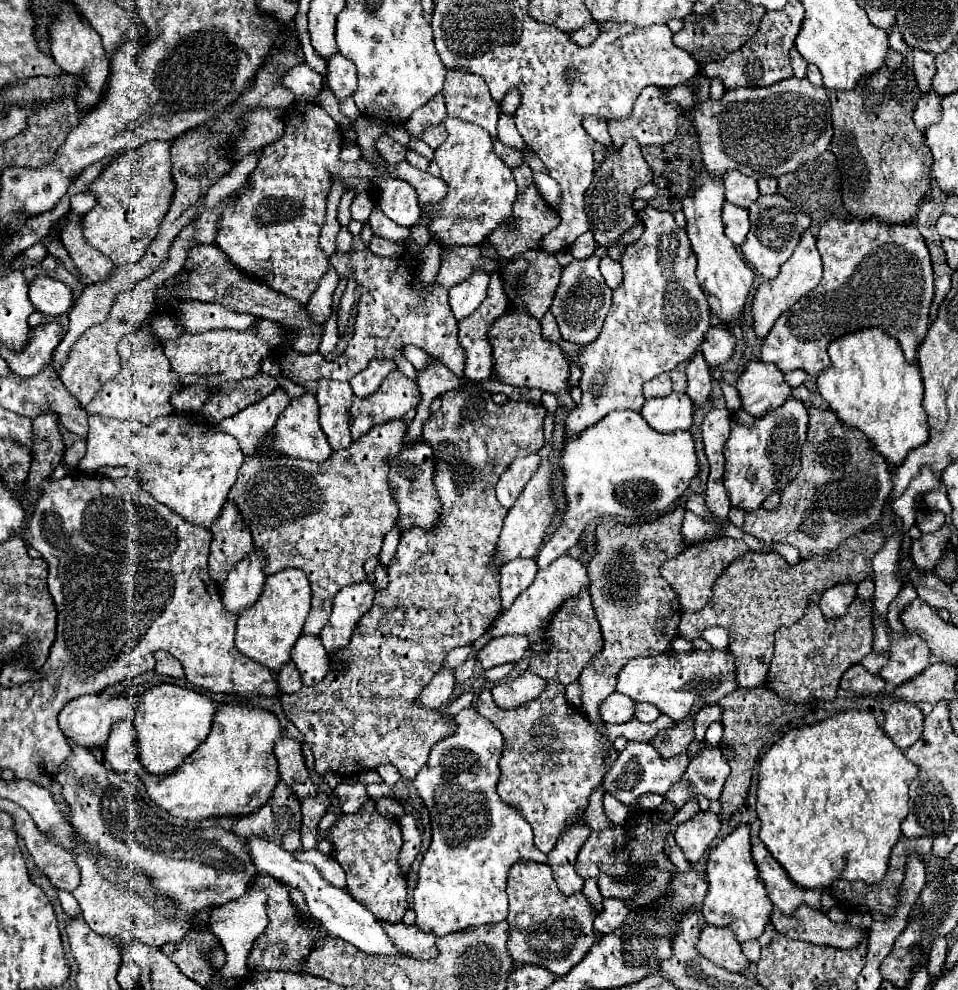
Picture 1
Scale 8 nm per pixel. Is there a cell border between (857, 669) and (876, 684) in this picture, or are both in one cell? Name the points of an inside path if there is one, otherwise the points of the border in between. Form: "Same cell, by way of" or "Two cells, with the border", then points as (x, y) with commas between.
Same cell, by way of (867, 679)

